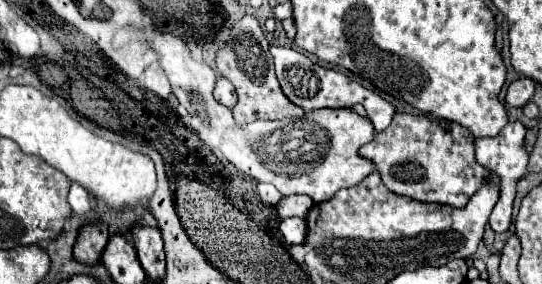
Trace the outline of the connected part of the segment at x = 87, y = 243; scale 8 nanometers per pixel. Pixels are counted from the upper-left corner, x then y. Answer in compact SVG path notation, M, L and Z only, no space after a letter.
M105 224L83 226L79 232L79 238L75 242L75 248L73 248L73 256L77 258L77 262L93 266L99 262L107 242L109 242L109 234L107 234Z

